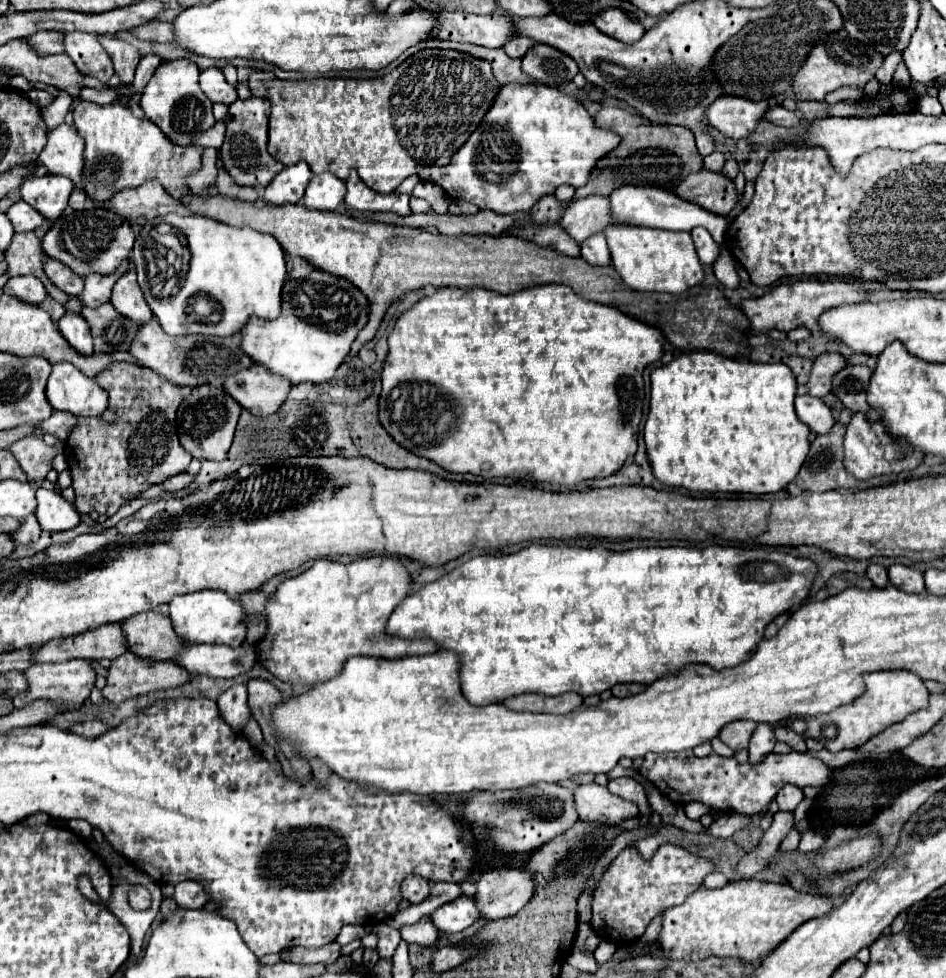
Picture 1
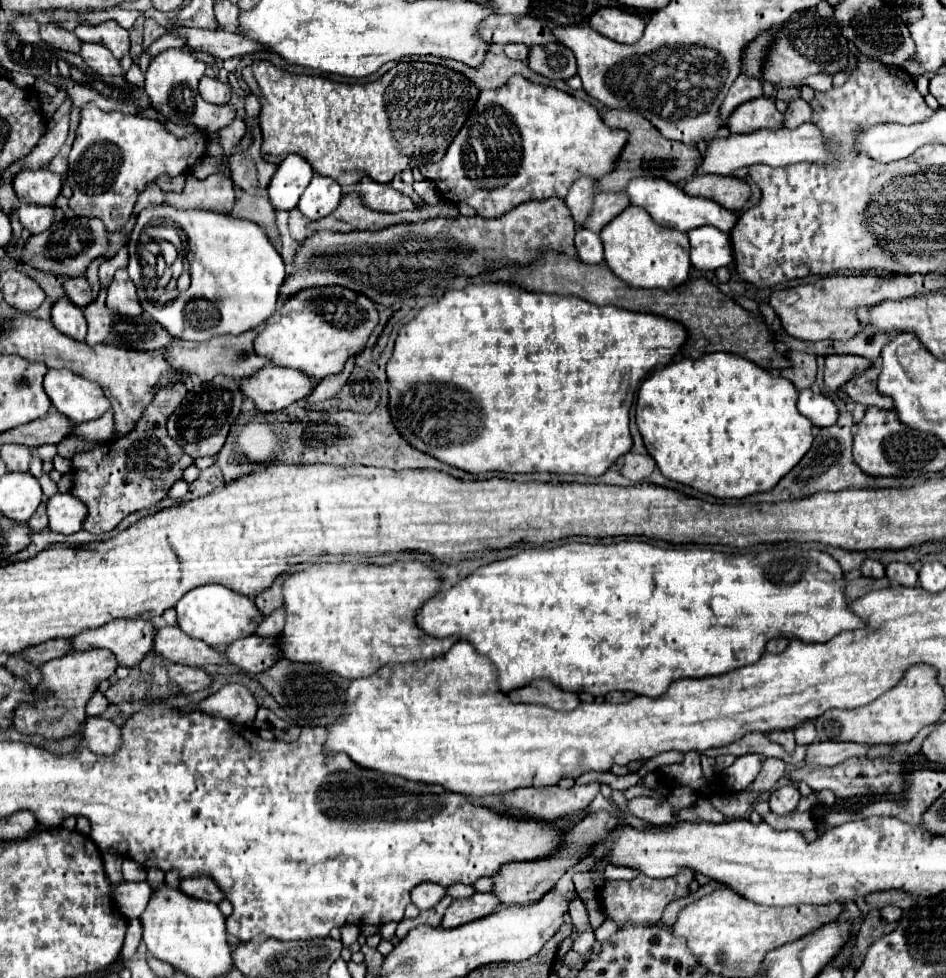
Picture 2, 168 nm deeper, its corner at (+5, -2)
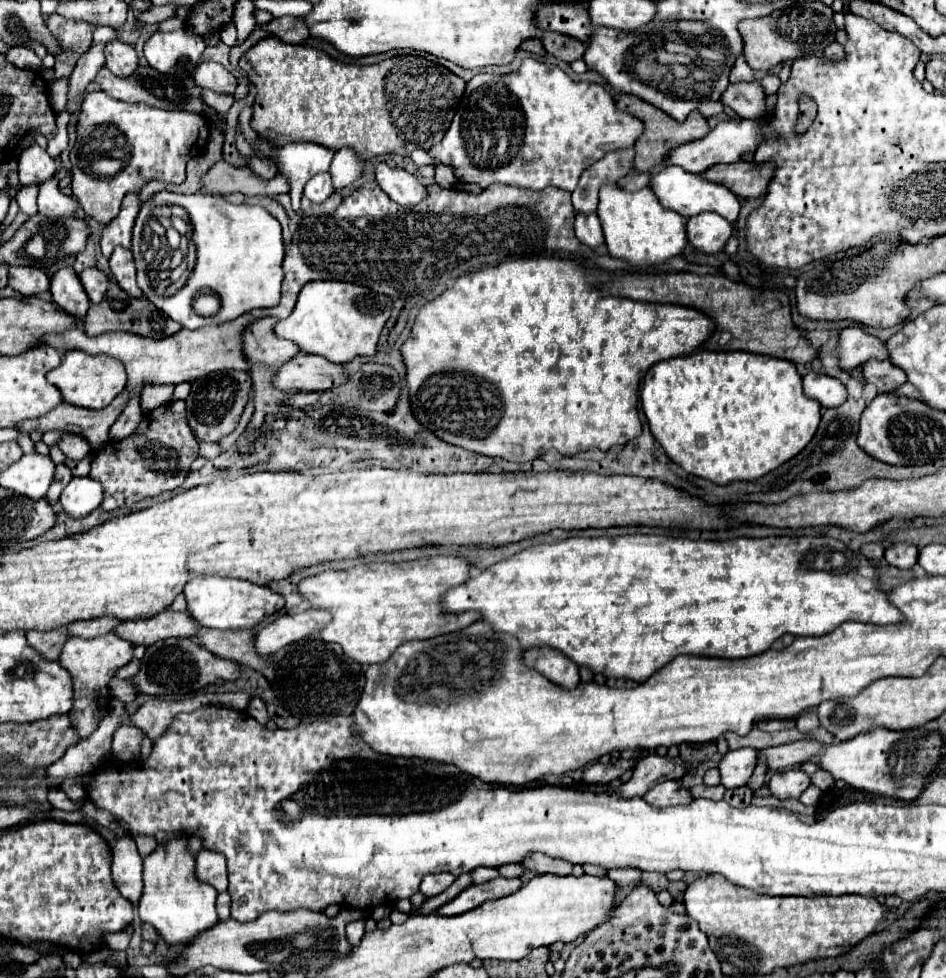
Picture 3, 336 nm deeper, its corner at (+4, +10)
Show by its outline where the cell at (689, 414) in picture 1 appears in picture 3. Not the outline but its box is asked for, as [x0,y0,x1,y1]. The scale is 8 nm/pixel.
[641,350,821,484]

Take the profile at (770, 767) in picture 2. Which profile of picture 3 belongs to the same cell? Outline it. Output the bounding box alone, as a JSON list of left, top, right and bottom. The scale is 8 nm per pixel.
[747,760,767,790]

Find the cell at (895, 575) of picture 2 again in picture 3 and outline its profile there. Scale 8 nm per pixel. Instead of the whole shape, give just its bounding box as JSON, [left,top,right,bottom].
[885,542,919,568]

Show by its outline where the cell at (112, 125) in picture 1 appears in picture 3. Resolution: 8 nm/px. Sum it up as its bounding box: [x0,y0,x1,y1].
[71,90,209,224]

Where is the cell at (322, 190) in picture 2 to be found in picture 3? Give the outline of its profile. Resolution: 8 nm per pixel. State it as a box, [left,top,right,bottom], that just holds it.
[305,172,333,202]

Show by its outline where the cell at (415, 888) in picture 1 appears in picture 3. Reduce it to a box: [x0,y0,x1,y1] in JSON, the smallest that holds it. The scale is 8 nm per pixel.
[421,874,455,898]

